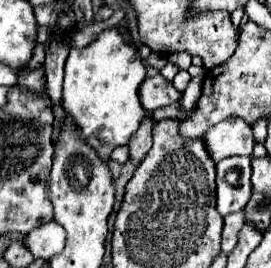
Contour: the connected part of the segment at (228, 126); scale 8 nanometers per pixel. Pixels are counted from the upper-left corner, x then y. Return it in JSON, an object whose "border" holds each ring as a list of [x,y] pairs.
{"border":[[[228,118],[220,124],[214,124],[212,128],[208,128],[202,140],[208,148],[208,154],[216,162],[228,156],[250,156],[254,148],[252,128],[240,118]]]}

